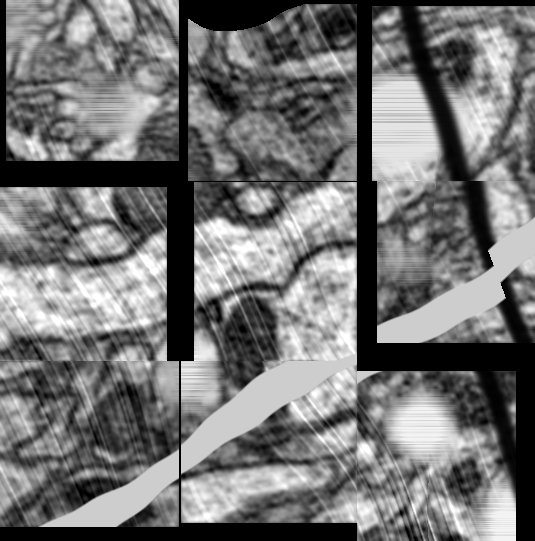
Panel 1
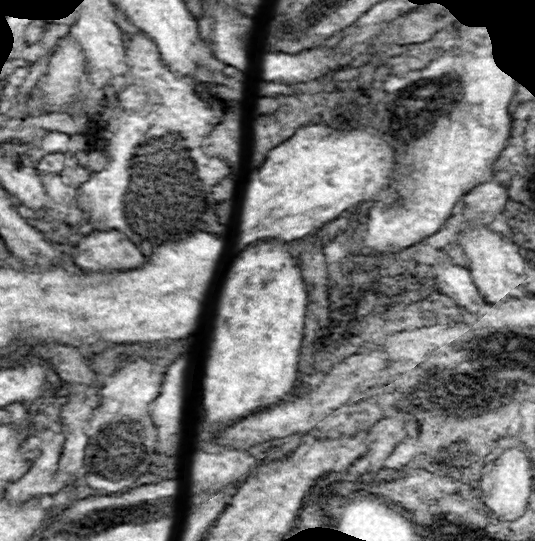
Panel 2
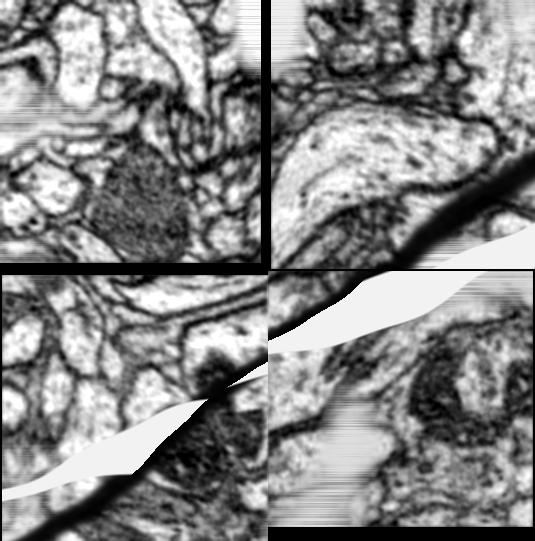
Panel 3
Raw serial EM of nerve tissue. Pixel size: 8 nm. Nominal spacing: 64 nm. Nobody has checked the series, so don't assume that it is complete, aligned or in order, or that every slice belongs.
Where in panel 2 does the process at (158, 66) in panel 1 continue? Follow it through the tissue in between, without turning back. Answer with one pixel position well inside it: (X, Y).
(133, 97)

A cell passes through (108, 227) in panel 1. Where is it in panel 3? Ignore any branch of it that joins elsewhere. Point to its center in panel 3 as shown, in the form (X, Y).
(94, 254)

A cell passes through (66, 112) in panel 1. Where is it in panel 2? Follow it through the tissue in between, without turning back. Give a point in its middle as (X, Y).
(54, 141)

